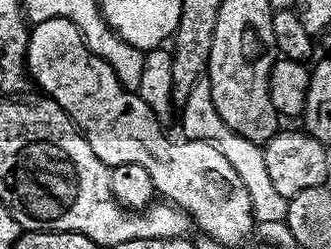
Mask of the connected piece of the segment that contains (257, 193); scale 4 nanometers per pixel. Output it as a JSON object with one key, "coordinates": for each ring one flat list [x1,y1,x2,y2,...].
{"coordinates":[[199,80,192,88,192,92,188,92,188,100,181,103,180,110,182,110,181,137,211,142,222,153,224,160,228,160,228,164,236,168,236,176,240,176,250,197,255,219,259,223,281,223,286,217,288,199,280,196,280,192,276,192,276,187,272,185,272,179,268,176,268,164,264,164,263,147,252,140,244,140,244,136,232,132,232,128,228,128,228,124,220,120,220,112,216,112,216,104,212,104,209,81]]}

